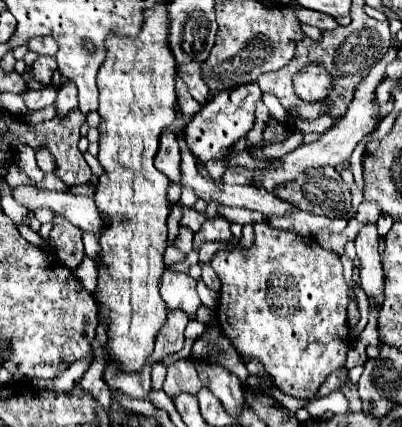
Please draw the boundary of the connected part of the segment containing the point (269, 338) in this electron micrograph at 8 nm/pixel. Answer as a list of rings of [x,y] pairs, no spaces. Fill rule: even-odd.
[[[255,223],[253,225],[255,229],[255,243],[251,249],[245,249],[241,245],[237,245],[233,251],[219,251],[211,265],[215,269],[215,273],[219,275],[221,279],[221,291],[219,291],[219,311],[217,311],[217,319],[219,319],[219,325],[223,329],[223,333],[231,339],[231,343],[235,345],[235,349],[239,351],[241,359],[247,363],[251,359],[257,359],[263,363],[265,371],[271,375],[273,383],[285,393],[285,395],[293,395],[293,397],[301,397],[301,399],[311,399],[315,397],[317,389],[321,387],[321,383],[337,369],[341,369],[345,365],[345,357],[347,357],[347,351],[350,347],[350,329],[347,323],[347,281],[343,277],[343,265],[339,261],[339,255],[333,253],[333,251],[327,251],[323,249],[321,245],[317,245],[313,239],[305,239],[305,237],[299,237],[291,231],[283,231],[283,229],[273,229],[269,223]]]

